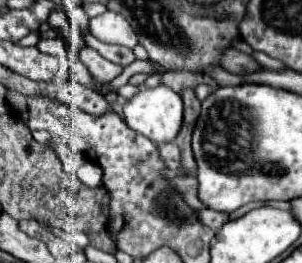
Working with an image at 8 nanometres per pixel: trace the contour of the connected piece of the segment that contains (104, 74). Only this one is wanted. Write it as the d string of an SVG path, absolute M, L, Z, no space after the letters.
M83 47L83 49L79 51L79 57L81 57L81 61L89 67L89 71L93 73L93 77L99 79L99 81L103 81L103 83L115 79L115 77L123 71L121 65L115 65L115 63L103 59L103 57L101 57L95 49L91 49L91 47Z

